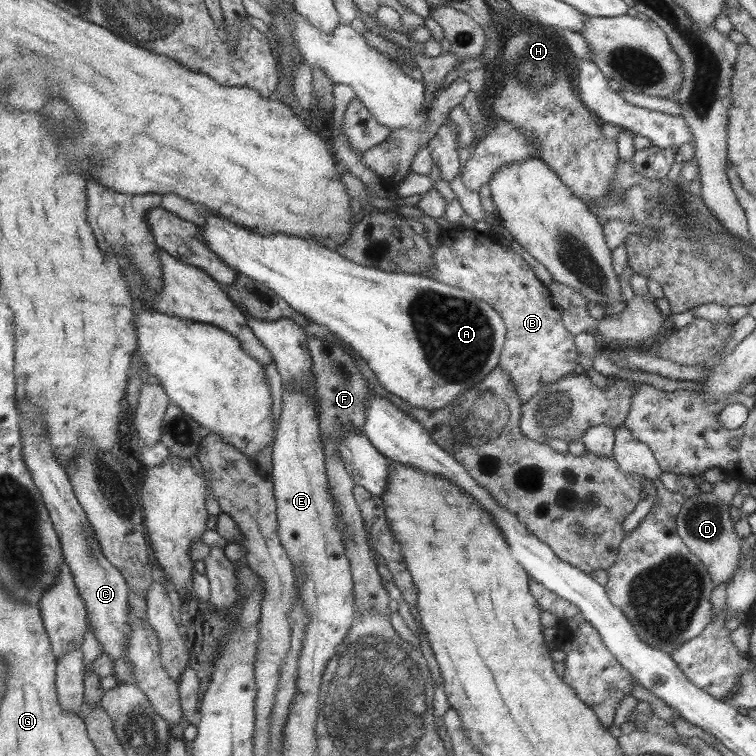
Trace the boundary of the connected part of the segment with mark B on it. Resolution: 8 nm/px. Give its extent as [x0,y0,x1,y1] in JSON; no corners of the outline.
[421,226,577,403]

